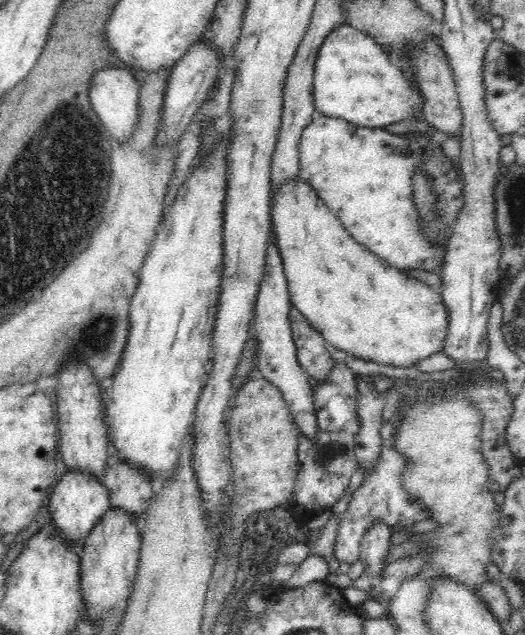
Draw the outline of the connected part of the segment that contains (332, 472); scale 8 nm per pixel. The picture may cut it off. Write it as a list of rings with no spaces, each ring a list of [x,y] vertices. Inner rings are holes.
[[[335,363],[326,381],[317,383],[314,392],[313,411],[317,419],[317,434],[308,439],[299,434],[297,442],[297,481],[290,492],[285,507],[297,522],[312,519],[319,509],[329,509],[343,496],[357,470],[354,446],[359,419],[357,419],[357,387],[355,373],[345,363]]]

